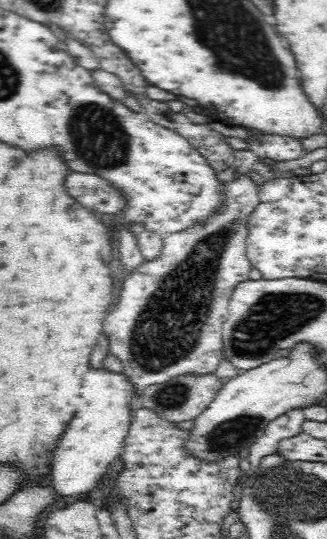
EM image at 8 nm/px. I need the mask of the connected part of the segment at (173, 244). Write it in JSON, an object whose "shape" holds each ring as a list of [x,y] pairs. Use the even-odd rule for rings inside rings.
{"shape":[[[237,174],[235,180],[222,181],[222,185],[218,188],[220,190],[220,207],[217,207],[212,213],[205,215],[202,219],[195,221],[188,227],[183,227],[179,232],[171,232],[171,234],[162,236],[163,244],[156,257],[152,259],[141,260],[135,267],[129,270],[129,274],[125,276],[119,288],[119,296],[117,302],[113,304],[113,308],[105,314],[103,318],[103,334],[107,338],[107,355],[112,355],[118,362],[120,362],[122,370],[121,374],[125,377],[126,382],[132,388],[132,400],[130,402],[131,414],[139,408],[138,397],[142,395],[145,387],[155,384],[166,383],[171,380],[177,379],[179,376],[183,377],[203,377],[204,375],[211,375],[215,373],[220,361],[220,350],[222,349],[222,324],[228,318],[228,302],[231,298],[233,289],[243,281],[249,279],[249,272],[252,269],[251,263],[248,262],[246,257],[246,238],[248,236],[248,218],[253,212],[255,205],[259,202],[258,186],[251,180],[248,174]]]}

